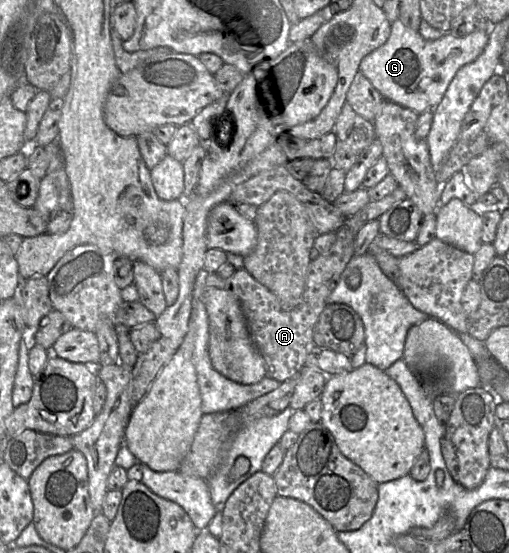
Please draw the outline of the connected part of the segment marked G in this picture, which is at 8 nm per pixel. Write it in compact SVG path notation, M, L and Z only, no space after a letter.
M397 19L391 23L391 31L387 41L361 60L359 71L370 80L384 99L421 114L437 107L456 72L462 66L476 60L485 49L488 40L488 31L474 31L464 36L447 31L437 40L425 40L418 31L406 27L400 19Z

